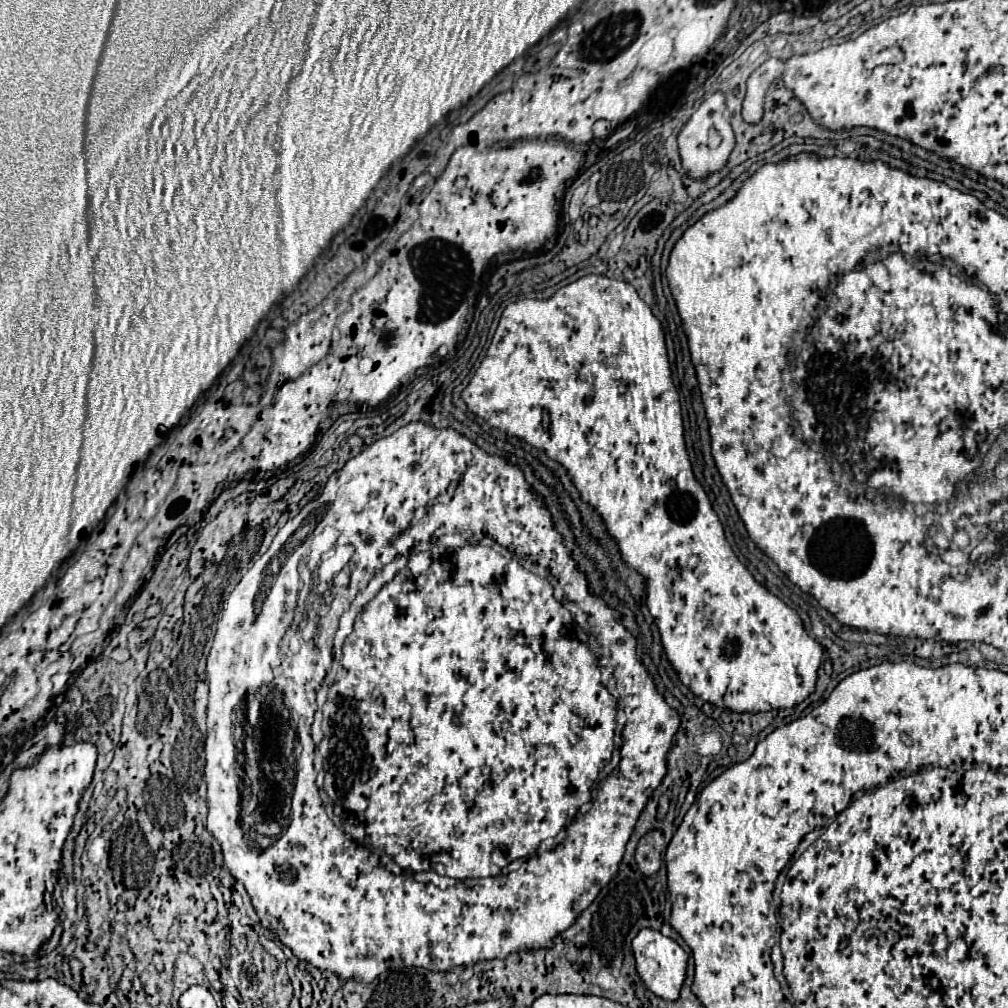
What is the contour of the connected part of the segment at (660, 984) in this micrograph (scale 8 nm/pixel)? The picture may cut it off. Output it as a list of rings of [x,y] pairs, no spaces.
[[[644,928],[638,932],[638,936],[632,940],[632,950],[636,958],[636,970],[642,982],[646,984],[646,988],[664,1000],[678,1000],[680,988],[686,978],[688,954],[672,938],[666,938],[664,934],[650,928]]]

